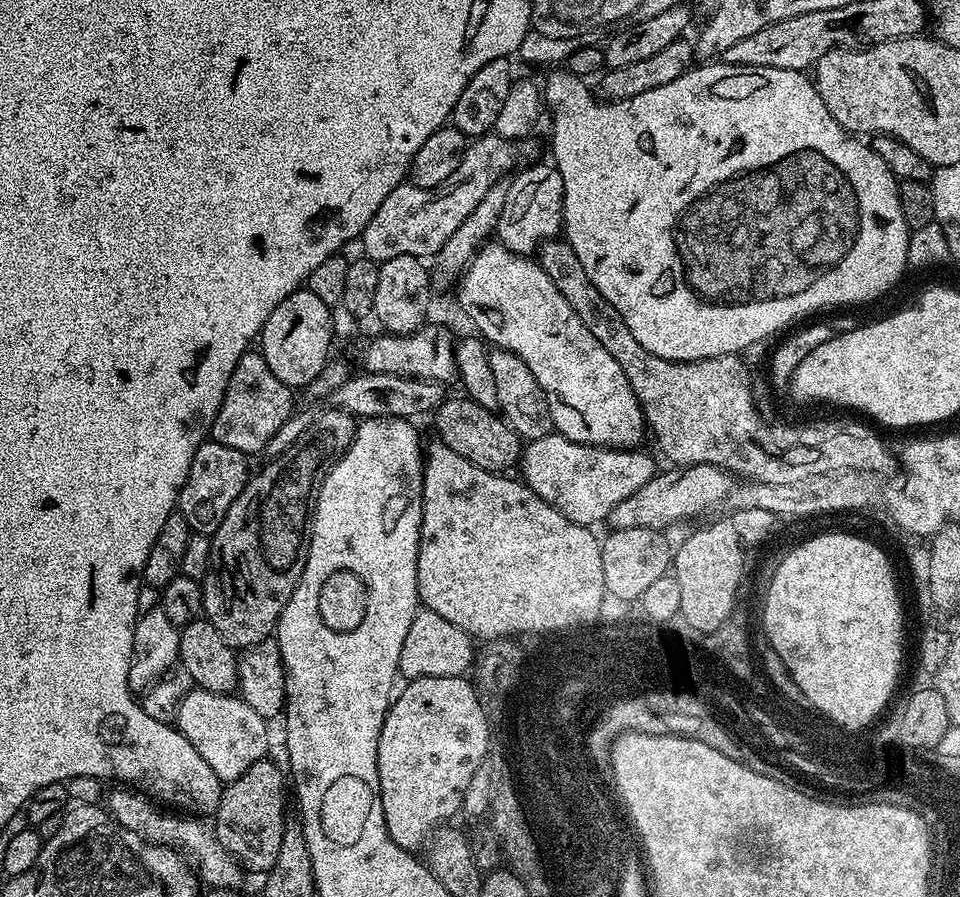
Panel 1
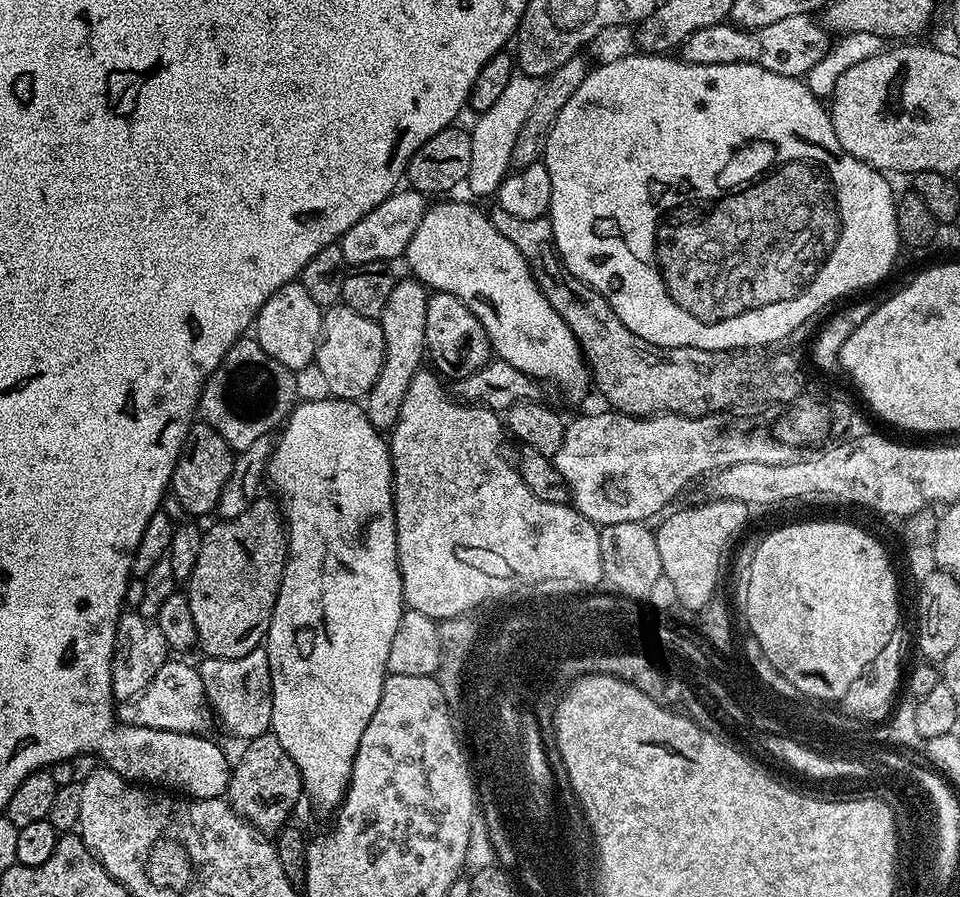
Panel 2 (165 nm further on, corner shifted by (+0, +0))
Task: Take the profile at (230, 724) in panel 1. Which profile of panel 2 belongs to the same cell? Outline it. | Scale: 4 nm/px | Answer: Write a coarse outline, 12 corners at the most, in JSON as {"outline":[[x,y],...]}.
{"outline":[[170,658],[118,708],[121,724],[204,734],[214,713],[197,665]]}

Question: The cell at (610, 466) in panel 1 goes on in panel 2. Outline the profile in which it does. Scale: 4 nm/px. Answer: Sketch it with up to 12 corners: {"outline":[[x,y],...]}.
{"outline":[[615,410],[565,427],[554,457],[597,526],[651,521],[728,444],[644,444]]}

